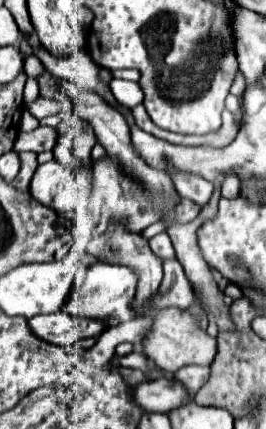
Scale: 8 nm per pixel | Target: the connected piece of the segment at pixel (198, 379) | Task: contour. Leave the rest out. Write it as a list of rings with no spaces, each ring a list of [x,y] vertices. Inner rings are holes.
[[[186,366],[174,374],[174,378],[186,388],[190,398],[194,398],[194,394],[200,390],[200,386],[206,382],[208,376],[210,376],[210,368],[202,368],[202,366]]]

